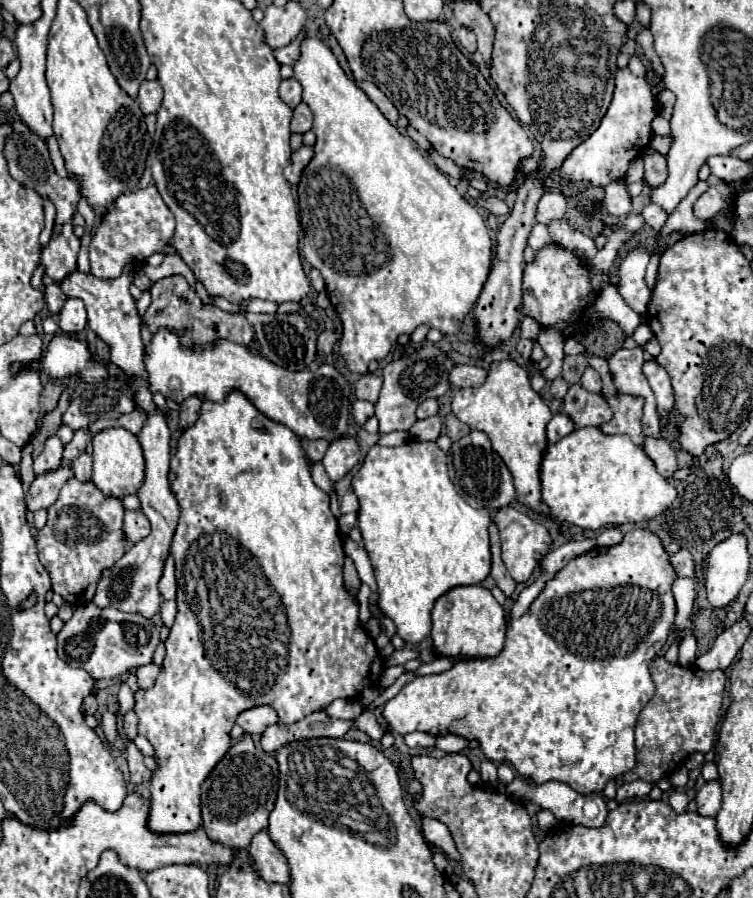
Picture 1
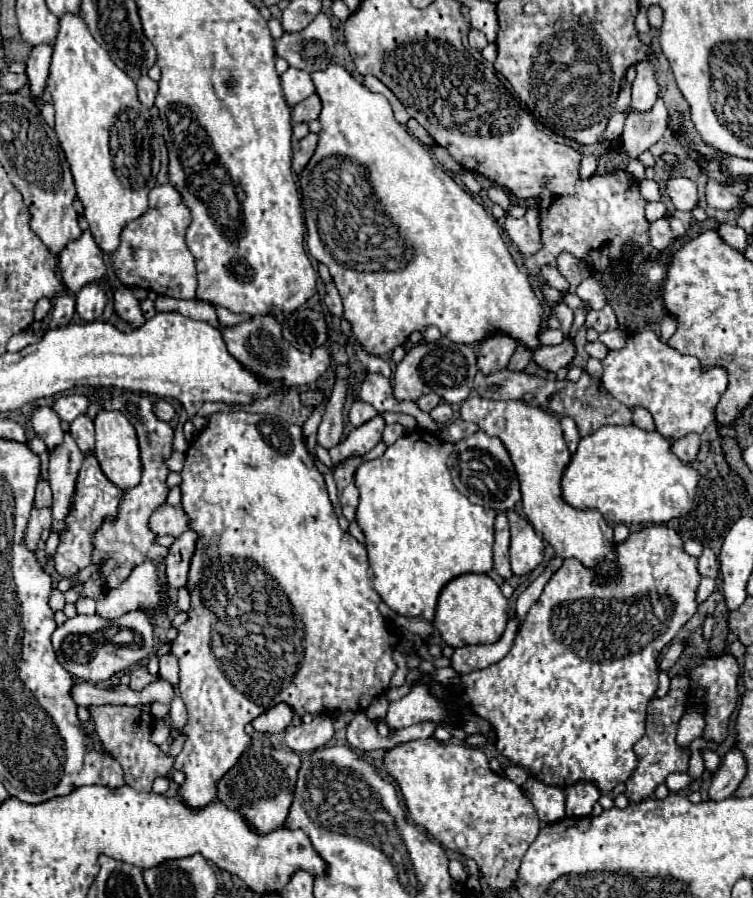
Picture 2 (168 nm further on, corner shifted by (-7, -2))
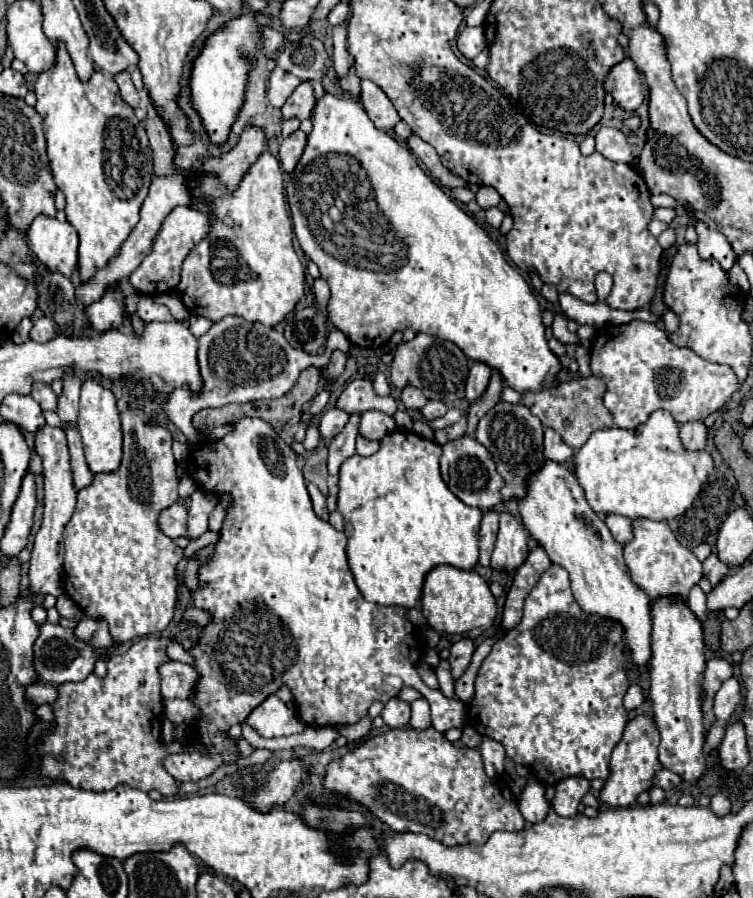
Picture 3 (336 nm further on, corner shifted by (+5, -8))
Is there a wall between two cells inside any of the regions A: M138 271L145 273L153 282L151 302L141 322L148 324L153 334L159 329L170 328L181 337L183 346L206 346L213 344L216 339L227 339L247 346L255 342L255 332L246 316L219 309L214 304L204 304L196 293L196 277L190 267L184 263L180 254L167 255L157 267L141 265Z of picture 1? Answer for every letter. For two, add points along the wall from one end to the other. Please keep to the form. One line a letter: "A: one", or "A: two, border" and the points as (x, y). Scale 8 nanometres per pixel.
A: two, border (153, 282), (164, 276), (178, 273), (194, 290)

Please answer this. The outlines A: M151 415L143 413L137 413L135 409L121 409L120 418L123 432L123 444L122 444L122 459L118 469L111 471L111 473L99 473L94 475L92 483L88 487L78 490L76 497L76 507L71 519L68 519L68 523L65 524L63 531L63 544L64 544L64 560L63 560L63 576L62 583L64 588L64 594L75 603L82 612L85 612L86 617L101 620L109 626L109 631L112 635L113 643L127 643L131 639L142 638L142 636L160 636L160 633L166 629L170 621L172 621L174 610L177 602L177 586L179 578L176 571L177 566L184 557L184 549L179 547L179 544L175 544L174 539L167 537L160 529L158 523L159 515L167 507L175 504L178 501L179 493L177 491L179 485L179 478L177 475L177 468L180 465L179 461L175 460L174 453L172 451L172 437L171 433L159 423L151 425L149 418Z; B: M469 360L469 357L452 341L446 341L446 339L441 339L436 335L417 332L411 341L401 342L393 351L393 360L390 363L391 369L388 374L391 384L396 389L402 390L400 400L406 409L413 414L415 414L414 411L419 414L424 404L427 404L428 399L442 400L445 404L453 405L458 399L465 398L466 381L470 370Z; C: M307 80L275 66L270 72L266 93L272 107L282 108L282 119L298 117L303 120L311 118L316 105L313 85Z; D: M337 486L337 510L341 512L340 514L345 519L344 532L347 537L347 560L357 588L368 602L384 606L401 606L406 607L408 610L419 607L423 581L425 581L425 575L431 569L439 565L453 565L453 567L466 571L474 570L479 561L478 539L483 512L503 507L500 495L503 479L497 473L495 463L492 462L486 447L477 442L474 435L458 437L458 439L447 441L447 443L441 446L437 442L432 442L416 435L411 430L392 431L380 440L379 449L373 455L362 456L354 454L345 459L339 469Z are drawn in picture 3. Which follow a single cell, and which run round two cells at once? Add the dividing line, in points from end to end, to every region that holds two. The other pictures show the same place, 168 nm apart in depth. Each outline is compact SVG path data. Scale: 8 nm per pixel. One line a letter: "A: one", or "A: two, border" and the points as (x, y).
A: one
B: two, border (401, 389), (407, 384), (412, 384), (422, 389), (428, 398)
C: two, border (301, 80), (284, 101), (282, 107)
D: two, border (442, 446), (439, 469), (446, 486), (466, 504), (476, 506), (482, 512)

